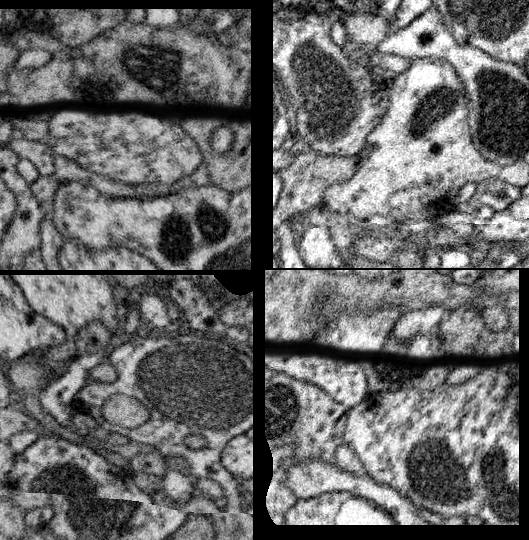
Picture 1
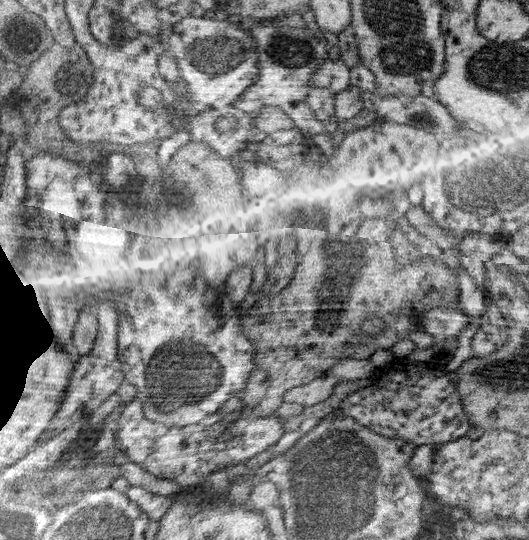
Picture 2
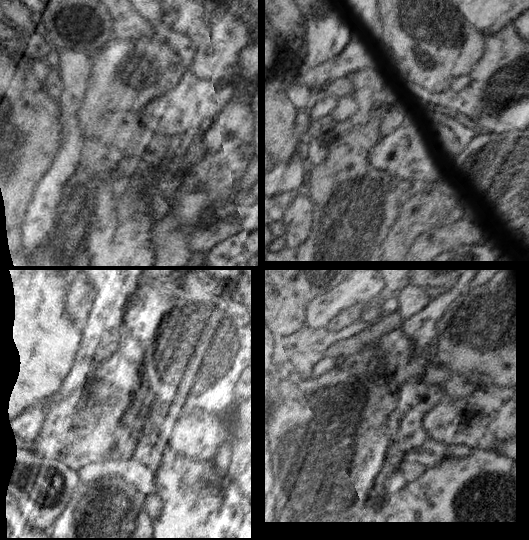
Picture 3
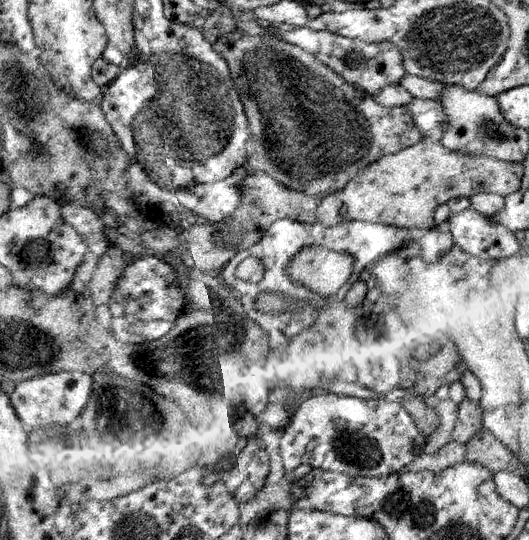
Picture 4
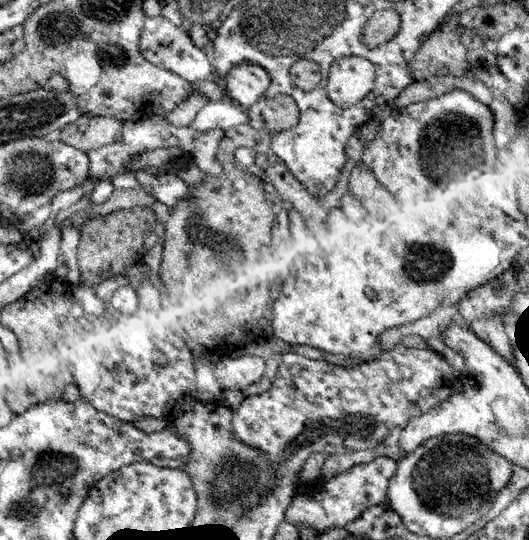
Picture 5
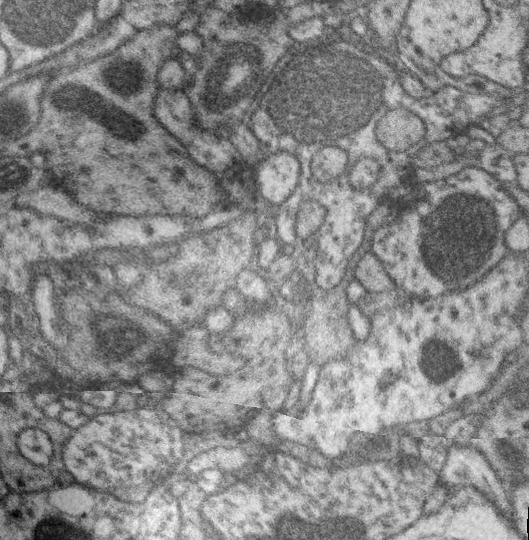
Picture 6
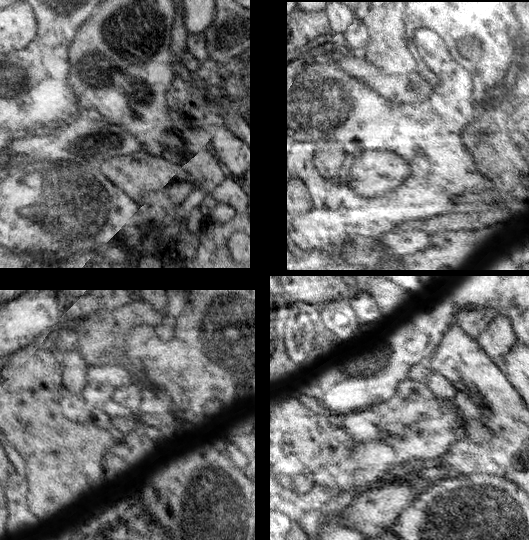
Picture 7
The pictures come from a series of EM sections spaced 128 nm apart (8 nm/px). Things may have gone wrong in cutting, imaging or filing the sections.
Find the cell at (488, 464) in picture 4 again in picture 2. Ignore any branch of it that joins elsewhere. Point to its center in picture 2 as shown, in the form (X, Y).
(510, 391)

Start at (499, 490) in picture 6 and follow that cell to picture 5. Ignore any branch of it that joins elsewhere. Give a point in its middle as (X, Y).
(488, 329)

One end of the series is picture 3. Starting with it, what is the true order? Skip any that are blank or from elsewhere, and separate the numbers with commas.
3, 2, 7, 5, 6, 1, 4

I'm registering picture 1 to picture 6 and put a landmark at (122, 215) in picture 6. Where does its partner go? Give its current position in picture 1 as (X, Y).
(393, 214)

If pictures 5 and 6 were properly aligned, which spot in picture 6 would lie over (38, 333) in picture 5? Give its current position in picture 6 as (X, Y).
(14, 426)

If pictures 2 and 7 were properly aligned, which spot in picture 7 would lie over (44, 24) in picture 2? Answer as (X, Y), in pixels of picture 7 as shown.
(493, 100)

